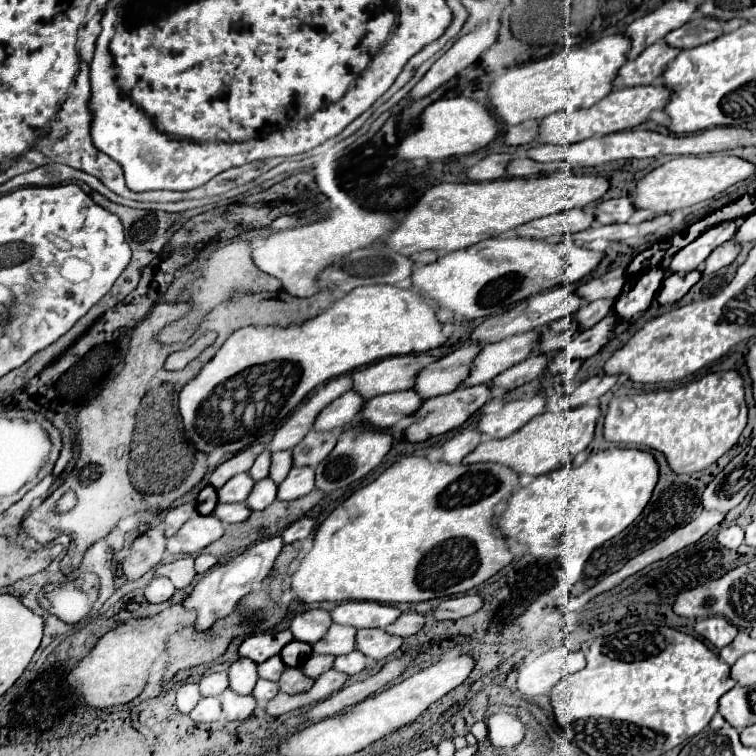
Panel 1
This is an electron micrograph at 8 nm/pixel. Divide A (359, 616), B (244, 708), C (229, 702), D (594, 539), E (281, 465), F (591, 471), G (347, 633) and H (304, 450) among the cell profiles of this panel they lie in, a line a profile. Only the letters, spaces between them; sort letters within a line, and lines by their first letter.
A
B C
D F
E
G
H

